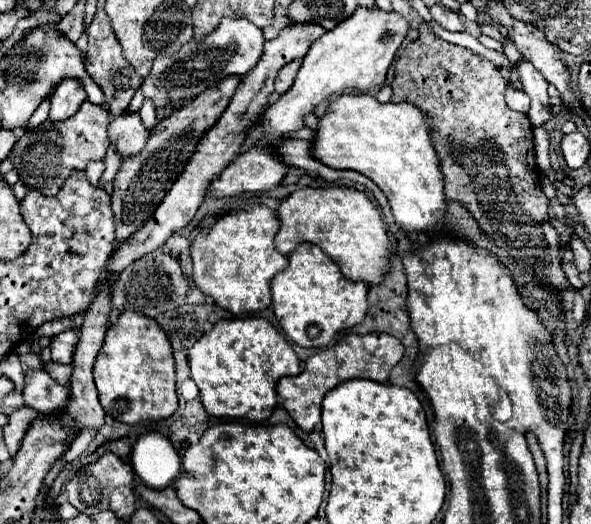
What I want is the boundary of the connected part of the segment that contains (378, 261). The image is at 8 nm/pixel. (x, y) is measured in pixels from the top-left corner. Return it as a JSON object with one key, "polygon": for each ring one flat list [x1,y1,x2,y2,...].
{"polygon":[[336,185,334,187,302,187,280,201,278,219,280,219,280,229,274,237,274,245,280,253,290,255,296,249,296,245,308,241,318,245,322,251,326,251,326,255,340,267,346,279,358,279,370,285,376,285,382,281,382,273,388,269,386,255,388,255,390,239,378,207,364,191,358,191,354,187,336,187]]}

